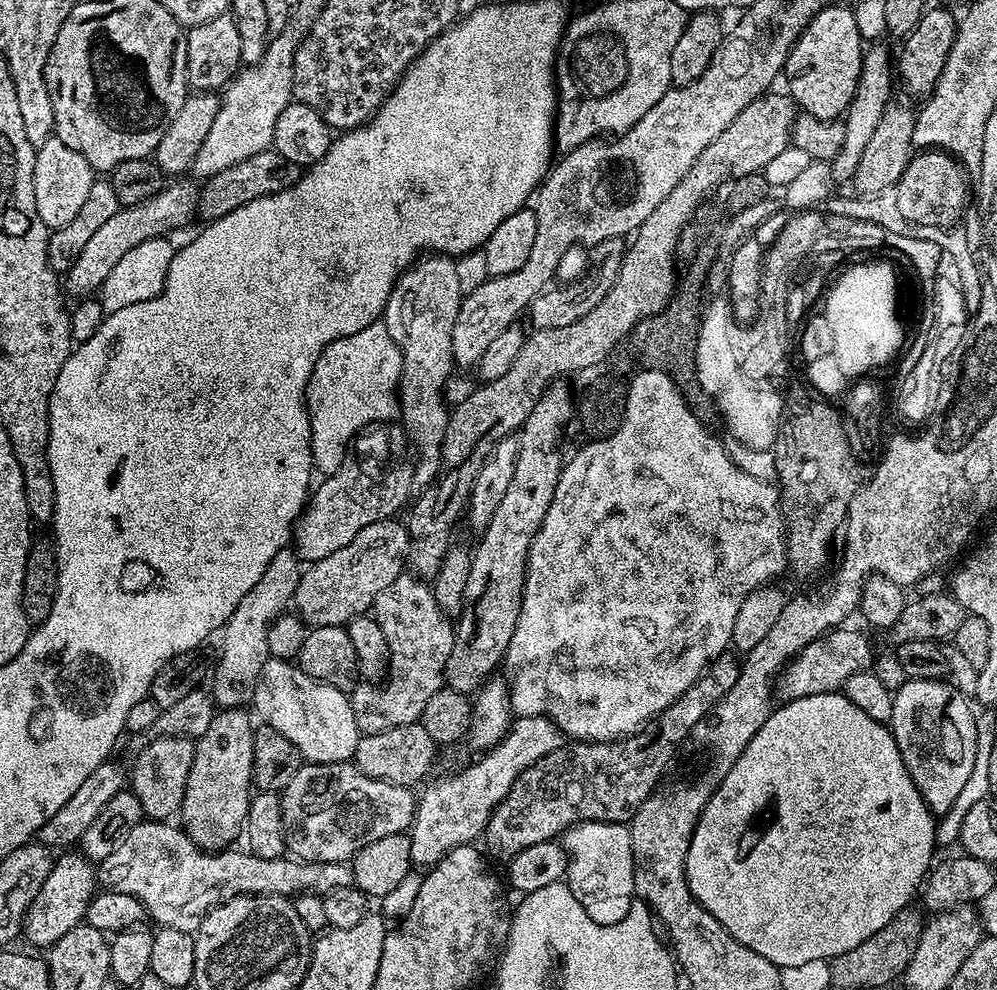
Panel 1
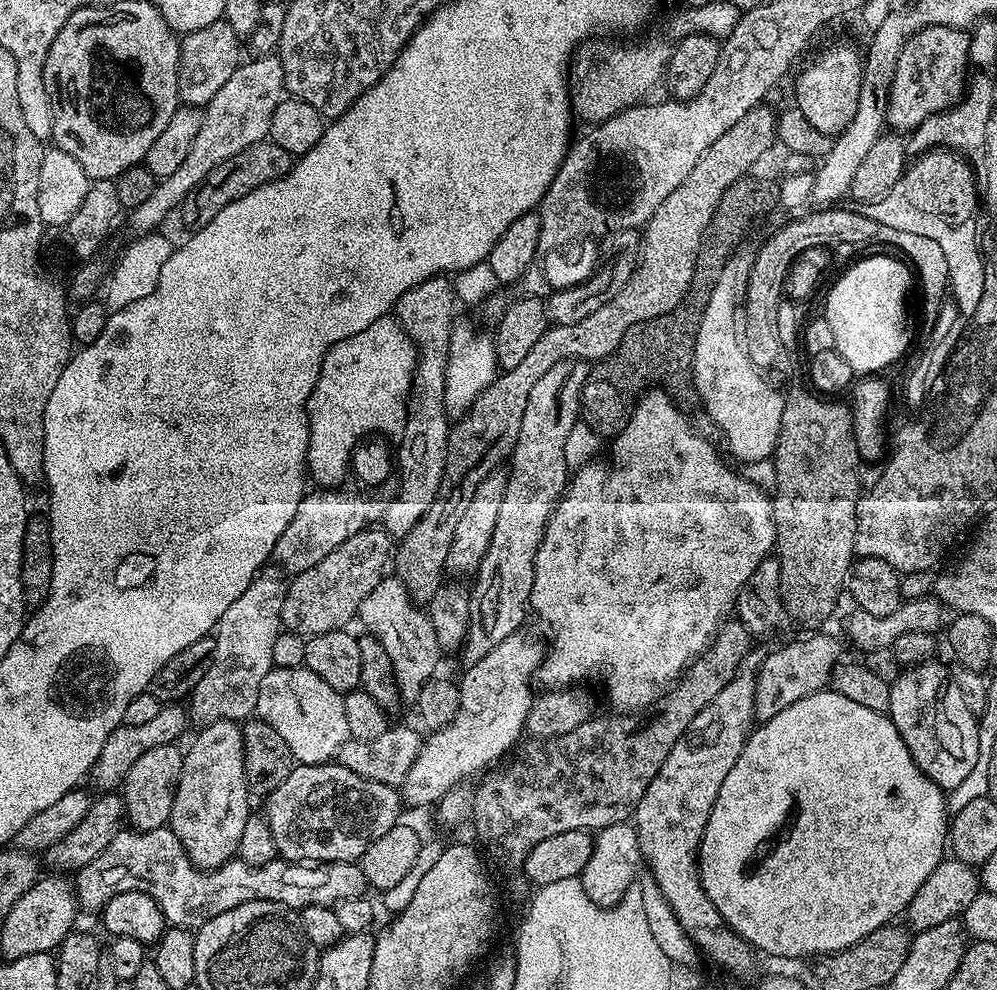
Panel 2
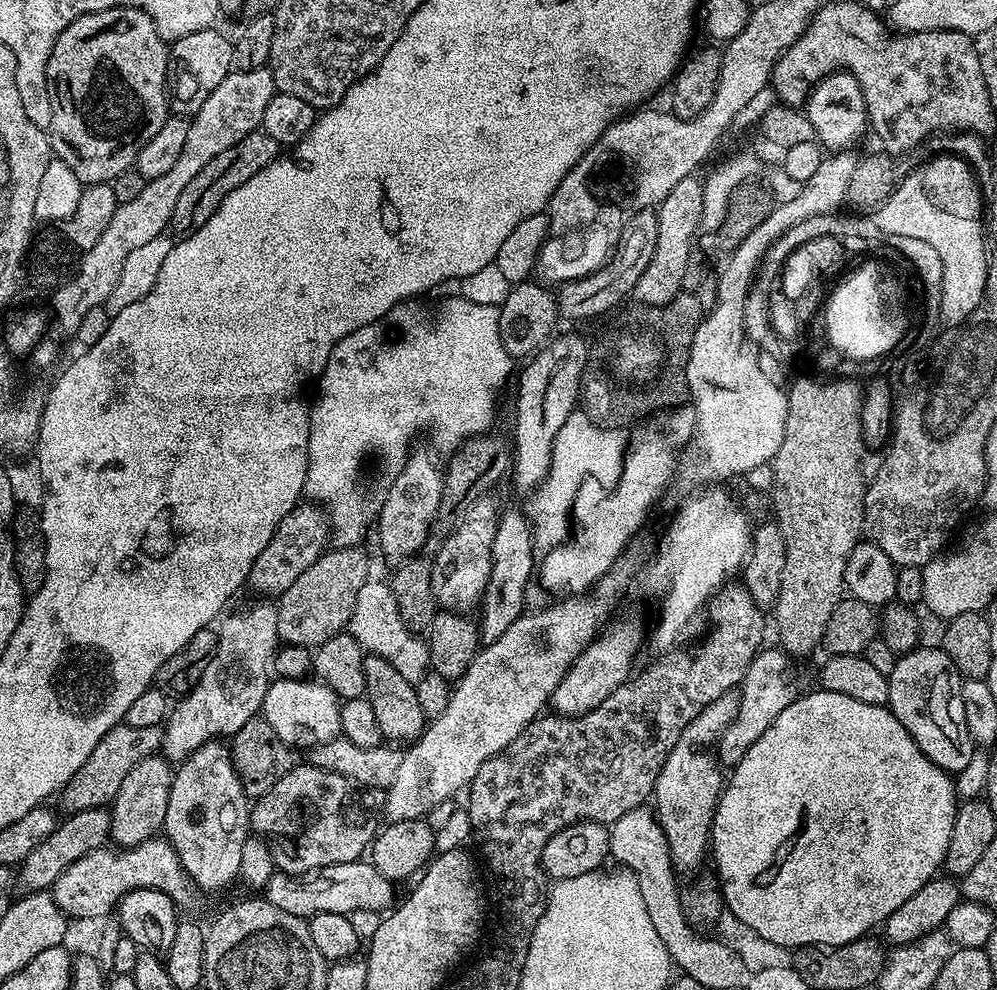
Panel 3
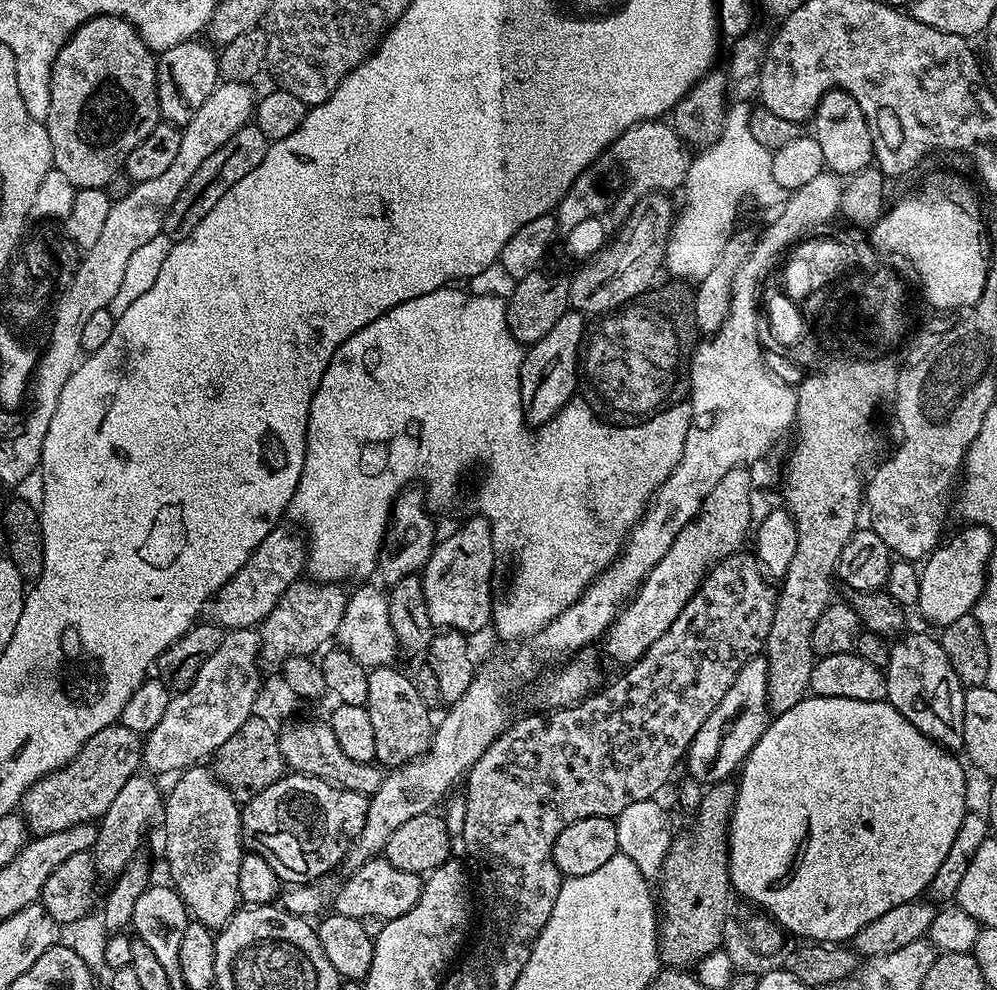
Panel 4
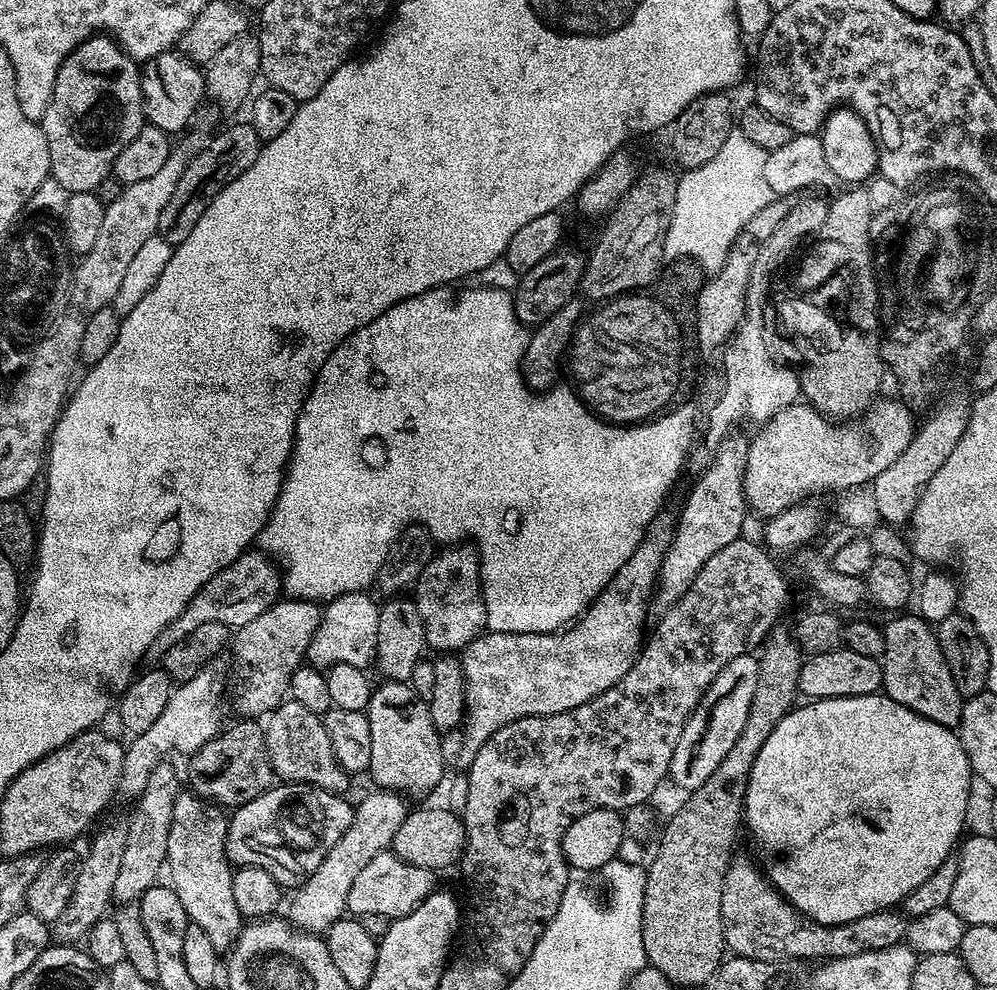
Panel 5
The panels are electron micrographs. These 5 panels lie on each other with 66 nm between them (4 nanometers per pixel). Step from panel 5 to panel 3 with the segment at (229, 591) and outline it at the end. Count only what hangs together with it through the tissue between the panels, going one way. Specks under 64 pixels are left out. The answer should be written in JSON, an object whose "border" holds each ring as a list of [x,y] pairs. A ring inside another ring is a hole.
{"border":[[[301,502],[297,504],[286,518],[274,530],[274,538],[258,554],[254,566],[248,575],[247,587],[253,588],[260,598],[278,598],[286,590],[290,590],[290,585],[300,577],[305,570],[310,570],[314,562],[324,555],[330,544],[330,525],[328,517],[323,507],[312,502]]]}

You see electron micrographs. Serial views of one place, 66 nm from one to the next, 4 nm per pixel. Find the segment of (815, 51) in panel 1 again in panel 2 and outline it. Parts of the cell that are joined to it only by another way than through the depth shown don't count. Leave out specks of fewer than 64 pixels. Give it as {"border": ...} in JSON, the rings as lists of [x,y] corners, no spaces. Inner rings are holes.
{"border":[[[830,46],[819,58],[814,59],[804,68],[804,73],[796,80],[796,100],[794,106],[805,114],[807,121],[822,134],[835,138],[846,126],[850,126],[850,118],[854,118],[854,110],[858,108],[858,90],[860,79],[864,73],[861,53],[856,53],[848,46]]]}

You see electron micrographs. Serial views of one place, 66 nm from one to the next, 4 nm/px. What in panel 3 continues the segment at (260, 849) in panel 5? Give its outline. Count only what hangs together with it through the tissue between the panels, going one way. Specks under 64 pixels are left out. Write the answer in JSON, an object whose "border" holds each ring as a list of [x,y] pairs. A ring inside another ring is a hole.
{"border":[[[293,766],[250,808],[251,831],[268,843],[277,869],[289,876],[361,859],[382,827],[382,800],[373,789],[360,787],[342,774],[305,767]]]}

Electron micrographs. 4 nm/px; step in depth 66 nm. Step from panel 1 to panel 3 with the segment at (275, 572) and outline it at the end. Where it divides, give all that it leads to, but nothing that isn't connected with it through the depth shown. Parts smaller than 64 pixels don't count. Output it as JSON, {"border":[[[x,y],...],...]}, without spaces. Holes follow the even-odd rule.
{"border":[[[270,602],[256,603],[260,604],[230,615],[218,627],[219,644],[201,678],[169,711],[163,725],[161,753],[171,763],[178,764],[186,760],[190,753],[208,740],[235,735],[246,722],[259,715],[280,639],[275,605]]]}

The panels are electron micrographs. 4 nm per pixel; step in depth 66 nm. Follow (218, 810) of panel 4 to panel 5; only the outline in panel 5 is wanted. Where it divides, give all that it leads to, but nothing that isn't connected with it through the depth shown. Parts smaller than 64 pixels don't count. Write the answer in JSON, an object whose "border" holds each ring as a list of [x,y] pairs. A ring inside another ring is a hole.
{"border":[[[191,790],[181,791],[174,802],[166,861],[167,875],[172,875],[170,886],[178,894],[178,902],[182,902],[182,910],[186,910],[191,923],[202,926],[221,954],[235,944],[242,927],[242,917],[234,903],[234,865],[228,859],[228,822],[221,805]]]}

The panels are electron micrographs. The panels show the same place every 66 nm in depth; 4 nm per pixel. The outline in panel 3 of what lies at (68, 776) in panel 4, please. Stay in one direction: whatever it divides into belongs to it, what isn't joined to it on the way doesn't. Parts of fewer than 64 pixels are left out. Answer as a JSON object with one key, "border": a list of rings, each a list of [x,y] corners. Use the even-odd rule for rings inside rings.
{"border":[[[123,722],[114,725],[107,734],[94,746],[90,758],[74,774],[70,783],[62,789],[64,804],[69,813],[78,810],[90,810],[91,808],[103,808],[111,805],[115,800],[118,790],[122,786],[126,774],[138,766],[148,756],[159,753],[163,742],[164,729],[161,726],[130,726]]]}

